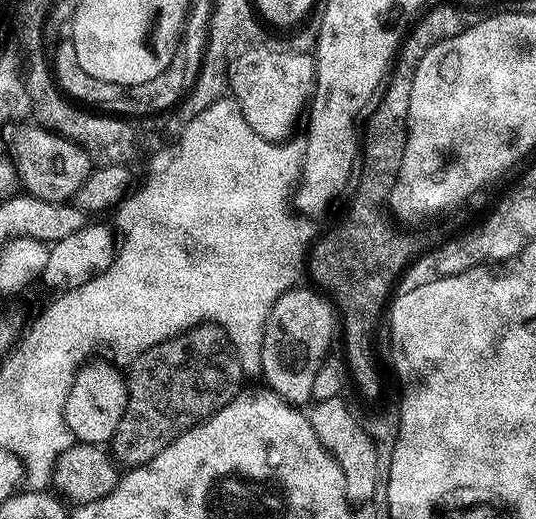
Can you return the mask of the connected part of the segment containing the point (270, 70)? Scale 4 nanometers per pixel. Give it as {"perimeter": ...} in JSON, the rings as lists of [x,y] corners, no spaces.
{"perimeter":[[[249,51],[249,55],[241,55],[241,59],[233,63],[229,79],[237,79],[237,92],[232,98],[237,100],[247,125],[251,125],[259,137],[272,143],[283,143],[294,134],[297,118],[306,114],[317,82],[317,64],[315,59],[301,59],[301,55]]]}

